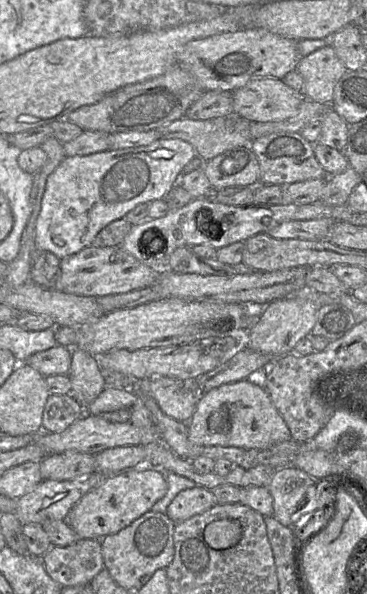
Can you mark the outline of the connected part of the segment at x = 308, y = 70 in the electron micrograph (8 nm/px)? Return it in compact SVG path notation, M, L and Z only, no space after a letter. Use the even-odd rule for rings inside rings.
M331 46L301 57L296 71L304 80L304 99L331 105L334 88L346 70Z

